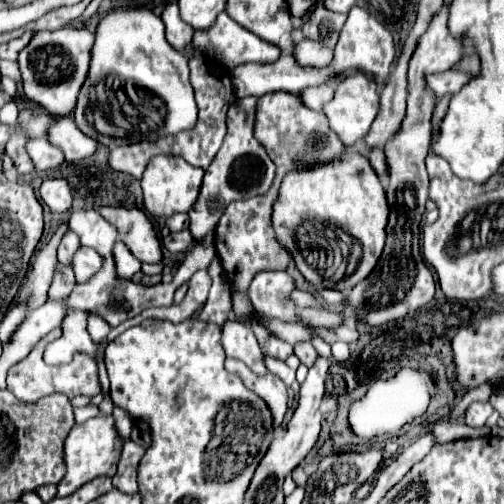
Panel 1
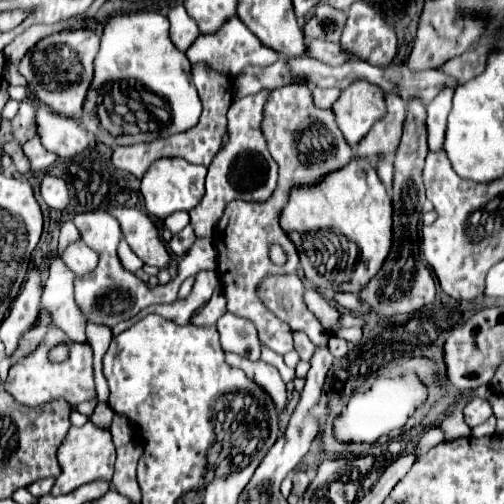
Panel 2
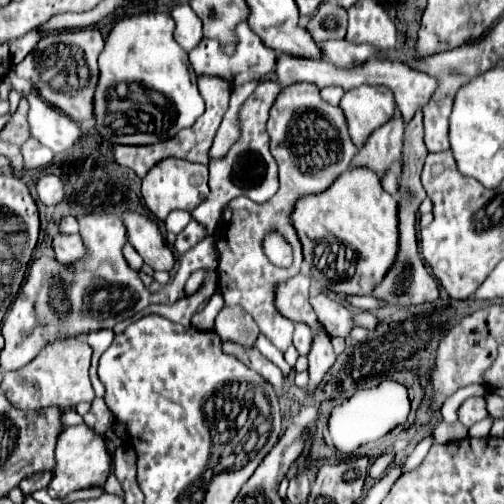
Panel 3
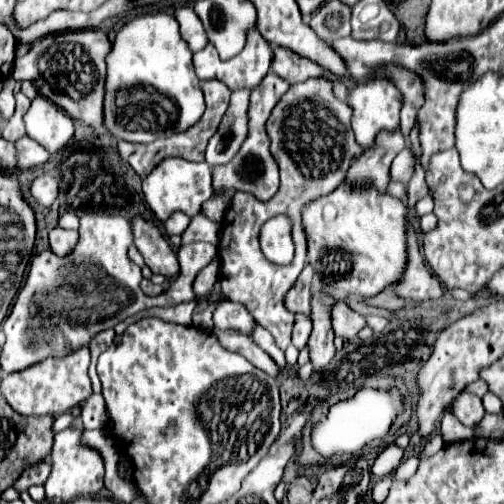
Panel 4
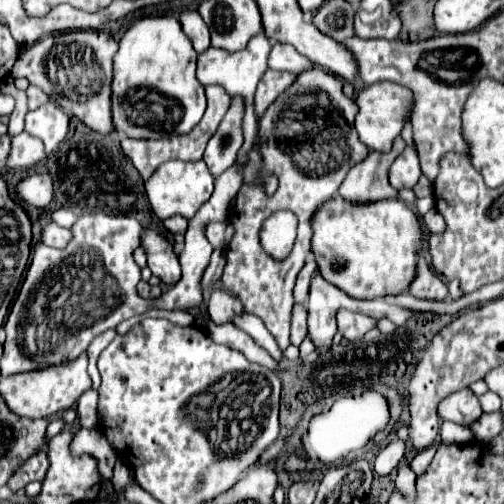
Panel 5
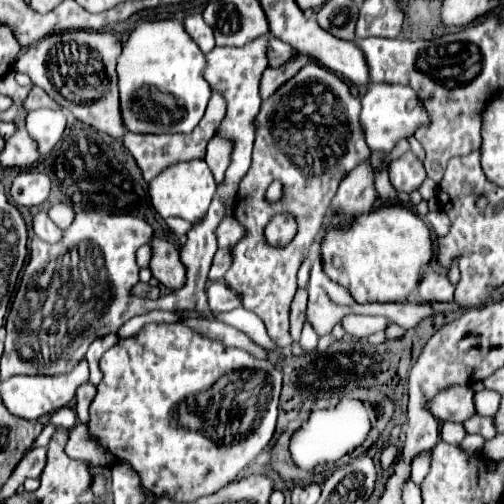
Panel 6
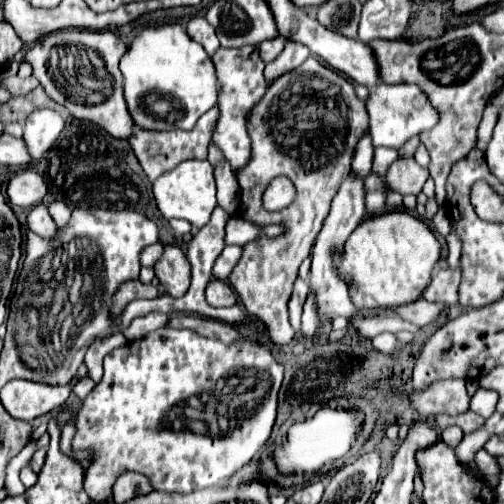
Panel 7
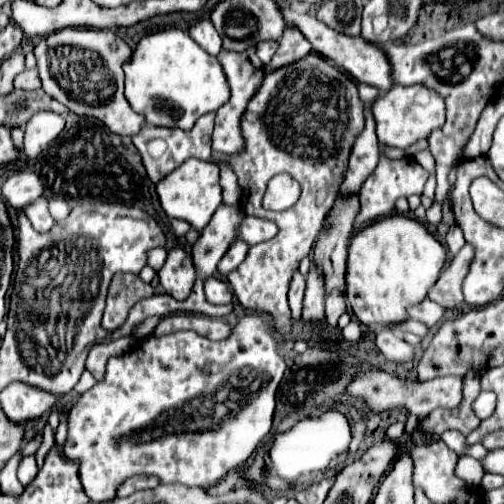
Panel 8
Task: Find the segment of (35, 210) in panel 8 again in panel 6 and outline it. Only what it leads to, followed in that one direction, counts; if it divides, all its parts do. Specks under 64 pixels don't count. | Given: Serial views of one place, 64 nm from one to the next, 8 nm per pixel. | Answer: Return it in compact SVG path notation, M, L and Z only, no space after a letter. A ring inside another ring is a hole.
M38 210L34 216L32 216L32 230L38 238L42 238L44 242L58 242L62 238L62 230L48 218L48 214L44 210Z

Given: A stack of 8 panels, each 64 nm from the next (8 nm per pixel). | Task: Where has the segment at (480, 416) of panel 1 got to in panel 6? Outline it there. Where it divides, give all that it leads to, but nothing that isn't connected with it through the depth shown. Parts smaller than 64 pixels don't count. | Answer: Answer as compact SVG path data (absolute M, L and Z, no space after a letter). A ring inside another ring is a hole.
M450 386L428 400L428 410L434 414L434 418L442 422L464 422L472 414L476 414L472 398L474 390L470 386Z

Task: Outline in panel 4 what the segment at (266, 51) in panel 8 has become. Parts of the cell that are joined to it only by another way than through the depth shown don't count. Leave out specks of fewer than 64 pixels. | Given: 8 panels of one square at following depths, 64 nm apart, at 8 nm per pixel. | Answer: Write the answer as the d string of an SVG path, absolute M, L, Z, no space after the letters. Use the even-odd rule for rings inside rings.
M274 48L272 70L278 76L284 76L284 80L288 80L290 84L312 76L322 76L322 68L318 64L290 52L290 48Z

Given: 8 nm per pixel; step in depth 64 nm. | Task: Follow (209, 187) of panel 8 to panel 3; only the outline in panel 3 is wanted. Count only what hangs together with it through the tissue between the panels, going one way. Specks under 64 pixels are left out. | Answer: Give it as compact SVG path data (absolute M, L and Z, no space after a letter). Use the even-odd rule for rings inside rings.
M164 158L156 168L152 168L152 172L148 172L148 176L142 178L144 204L158 220L166 220L172 210L192 212L200 202L204 202L204 198L208 198L208 192L208 166L180 158Z

